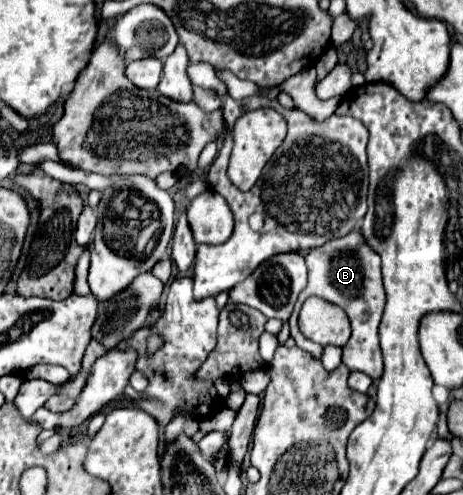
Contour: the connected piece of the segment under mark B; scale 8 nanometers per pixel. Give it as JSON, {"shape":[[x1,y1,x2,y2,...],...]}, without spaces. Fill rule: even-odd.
{"shape":[[357,229,343,239,333,239,321,247,311,249,305,255,305,261,309,267,309,283,303,289,303,293,299,293,299,299,295,303,295,311,289,319,291,337,295,339,297,347,311,353,315,359,321,359,321,355,323,355,323,347,309,341,299,331,299,325,297,325,297,317,299,317,299,309,303,305,303,301,311,295,317,295,317,297,341,307,351,321,353,335,351,335,349,343,343,347,343,365,349,371,361,371,361,373,367,373,371,379,379,379,383,373,383,357,381,357,381,349,379,349,377,325,381,321,383,307,385,307,385,289,383,289,383,281,381,281,379,255,363,241,363,237]]}

